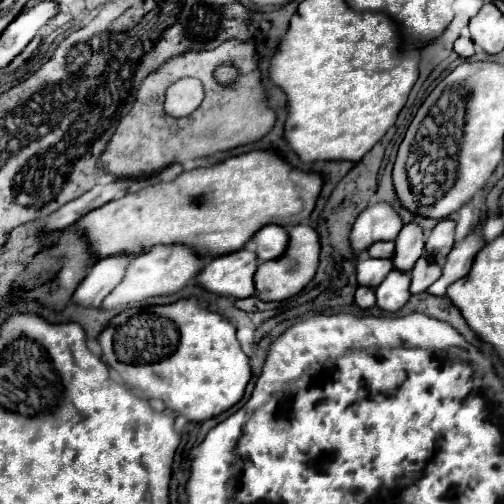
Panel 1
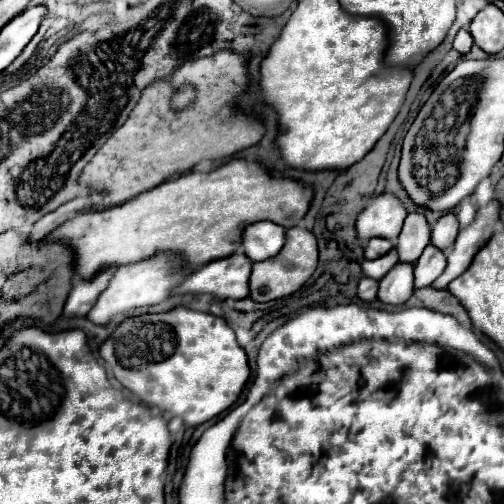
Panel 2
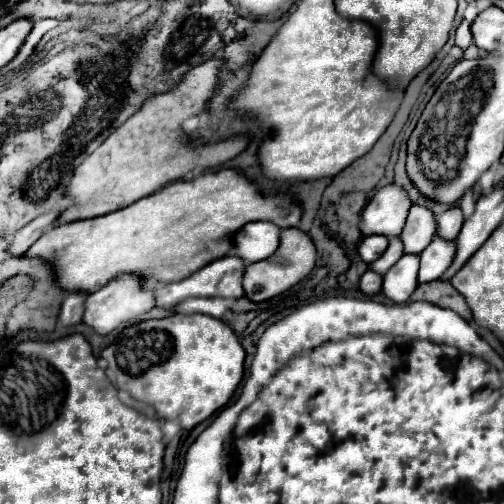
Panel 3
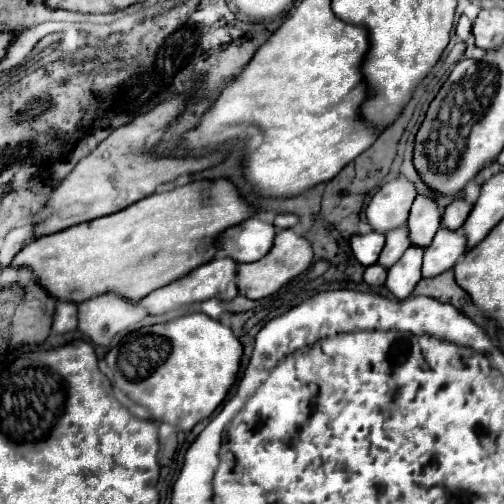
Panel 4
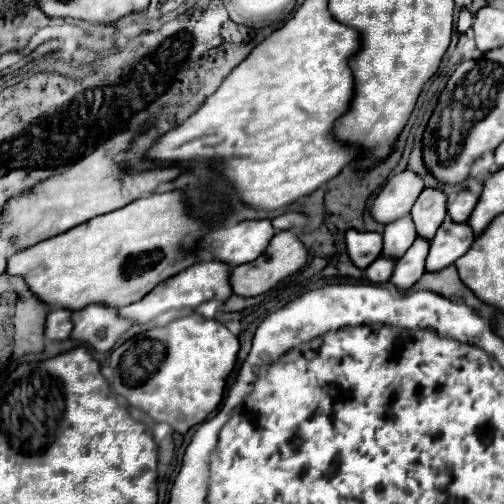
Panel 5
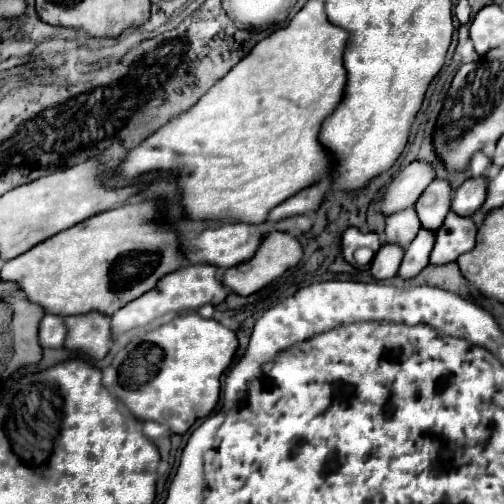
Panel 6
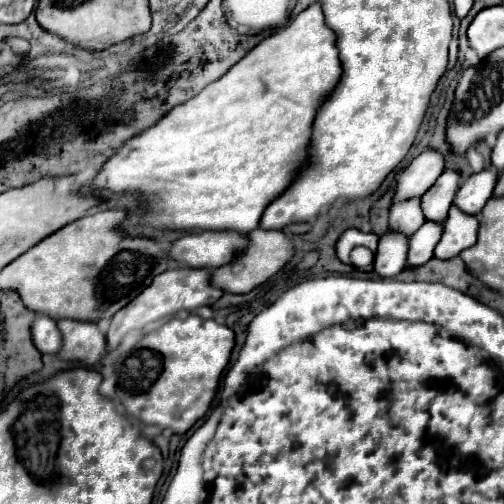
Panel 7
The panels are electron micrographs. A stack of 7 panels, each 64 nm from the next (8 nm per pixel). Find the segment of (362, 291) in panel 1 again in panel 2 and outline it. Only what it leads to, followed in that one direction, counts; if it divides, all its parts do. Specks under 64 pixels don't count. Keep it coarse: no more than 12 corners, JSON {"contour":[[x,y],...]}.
{"contour":[[360,278],[358,296],[372,302],[378,294],[378,280]]}

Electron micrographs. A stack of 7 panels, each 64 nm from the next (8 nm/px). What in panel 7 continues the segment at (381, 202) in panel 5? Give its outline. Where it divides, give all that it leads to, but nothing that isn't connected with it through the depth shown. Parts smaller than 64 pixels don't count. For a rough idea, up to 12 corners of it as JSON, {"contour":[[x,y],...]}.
{"contour":[[426,148],[402,172],[394,200],[422,196],[446,158]]}

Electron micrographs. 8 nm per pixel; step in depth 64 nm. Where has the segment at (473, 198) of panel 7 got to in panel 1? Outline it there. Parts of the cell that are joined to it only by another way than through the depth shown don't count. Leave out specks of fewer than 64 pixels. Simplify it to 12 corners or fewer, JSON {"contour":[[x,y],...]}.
{"contour":[[444,218],[426,240],[428,257],[440,260],[452,250],[456,222]]}

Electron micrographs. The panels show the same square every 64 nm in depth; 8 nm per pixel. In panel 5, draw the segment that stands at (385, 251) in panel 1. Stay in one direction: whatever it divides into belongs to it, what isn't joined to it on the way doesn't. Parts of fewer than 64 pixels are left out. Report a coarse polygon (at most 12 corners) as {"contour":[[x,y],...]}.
{"contour":[[346,232],[350,260],[366,270],[382,252],[382,234]]}

